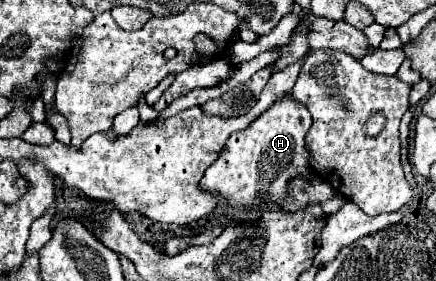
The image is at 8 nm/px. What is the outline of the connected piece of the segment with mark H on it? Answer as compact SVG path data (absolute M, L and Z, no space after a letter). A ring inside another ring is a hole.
M291 95L277 99L267 111L263 111L247 129L235 131L227 143L227 153L219 153L219 159L209 165L201 179L201 187L217 191L223 199L237 207L257 207L267 197L271 203L281 201L287 195L287 185L293 177L311 177L309 153L305 151L305 135L311 127L311 115L307 107L295 101Z

